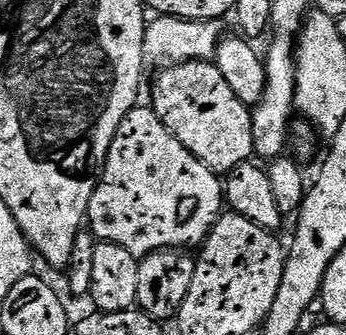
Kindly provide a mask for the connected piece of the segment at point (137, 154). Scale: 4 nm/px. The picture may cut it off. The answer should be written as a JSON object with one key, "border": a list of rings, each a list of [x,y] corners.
{"border":[[[151,109],[139,110],[129,110],[116,130],[108,155],[104,157],[87,217],[97,239],[111,240],[138,260],[156,250],[199,247],[226,206],[225,187],[216,171],[202,164],[200,158],[193,156],[174,135],[169,134]]]}

